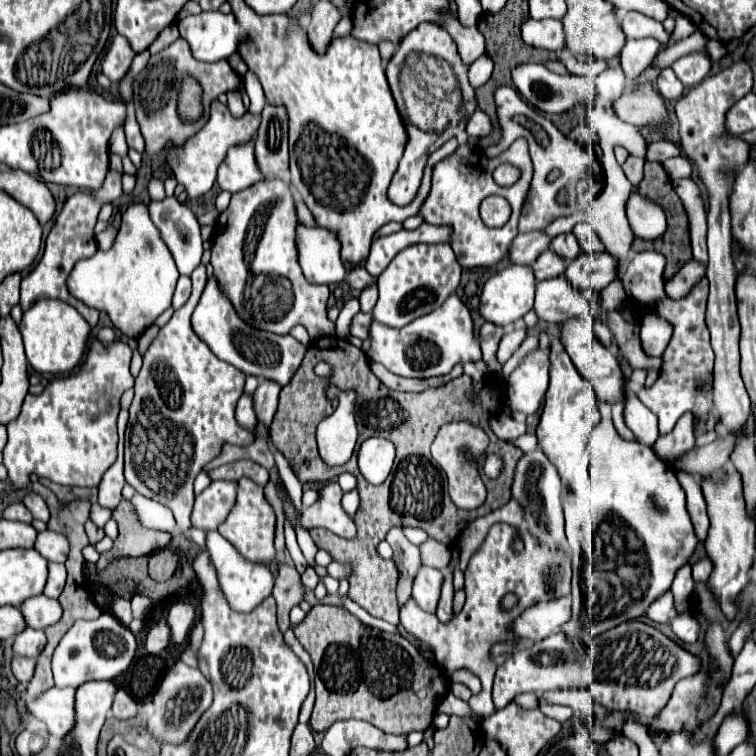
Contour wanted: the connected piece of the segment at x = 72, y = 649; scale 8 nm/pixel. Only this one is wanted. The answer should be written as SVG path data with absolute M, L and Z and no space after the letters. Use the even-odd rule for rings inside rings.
M102 614L96 620L78 620L60 640L54 658L52 672L56 686L82 686L92 680L114 680L124 674L136 656L136 638L130 628L112 614Z

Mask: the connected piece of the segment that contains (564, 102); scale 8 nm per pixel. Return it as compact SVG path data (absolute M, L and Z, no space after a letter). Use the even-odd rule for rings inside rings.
M522 64L522 66L514 68L512 78L514 78L516 90L520 92L520 96L530 106L536 106L538 110L548 112L548 114L570 110L574 104L580 104L580 102L592 104L592 100L596 96L596 86L588 78L582 78L582 76L560 76L560 74L550 72L544 64Z

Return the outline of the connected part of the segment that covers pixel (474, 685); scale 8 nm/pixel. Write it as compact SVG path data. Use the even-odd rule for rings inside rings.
M464 668L458 670L458 682L466 684L472 690L472 694L478 694L480 692L480 680L478 680L478 676L474 676L472 672L468 672Z

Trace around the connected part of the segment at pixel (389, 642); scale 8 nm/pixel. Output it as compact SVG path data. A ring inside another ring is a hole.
M312 606L306 620L292 626L296 638L304 650L312 656L316 668L316 706L310 718L314 732L324 732L338 720L366 720L386 734L410 734L424 732L432 726L438 708L438 696L446 696L450 680L436 664L430 664L406 638L400 634L380 632L362 624L342 606Z

